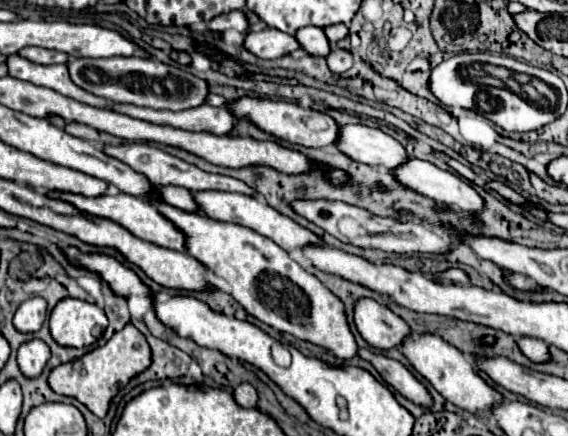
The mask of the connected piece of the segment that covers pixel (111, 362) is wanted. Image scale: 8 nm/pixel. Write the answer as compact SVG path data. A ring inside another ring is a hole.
M126 324L120 332L116 332L104 346L90 350L78 360L60 364L48 376L48 384L56 394L72 396L82 402L92 414L104 418L108 412L110 400L116 396L118 386L126 386L128 380L150 366L150 348L142 332L138 332L132 324Z

